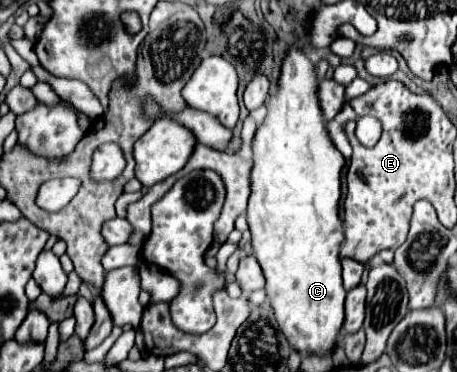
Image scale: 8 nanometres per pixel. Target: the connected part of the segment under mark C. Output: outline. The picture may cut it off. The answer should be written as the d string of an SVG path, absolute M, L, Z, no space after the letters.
M292 47L282 63L282 75L278 91L266 103L268 113L264 123L258 127L252 151L252 193L248 199L248 225L252 233L252 249L258 259L264 277L266 293L272 301L274 313L286 339L298 351L330 351L336 345L336 337L344 321L346 290L343 287L342 267L340 267L340 245L344 241L342 221L338 217L340 201L340 171L344 167L344 157L334 149L330 141L324 117L316 97L316 73L310 59L296 47Z

